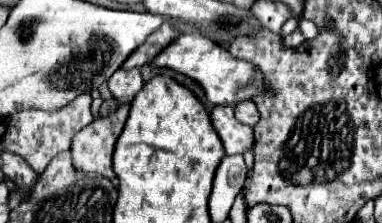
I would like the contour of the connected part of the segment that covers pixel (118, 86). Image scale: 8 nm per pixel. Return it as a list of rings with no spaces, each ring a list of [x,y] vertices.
[[[118,69],[108,79],[108,87],[110,87],[112,95],[116,99],[120,99],[122,103],[132,101],[136,97],[136,93],[142,89],[142,85],[144,85],[144,81],[142,81],[142,75],[140,75],[140,69],[130,69],[130,71]]]

